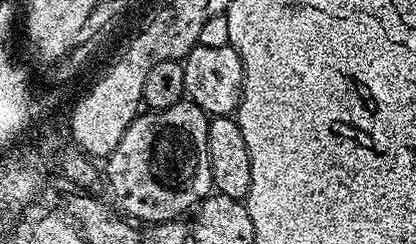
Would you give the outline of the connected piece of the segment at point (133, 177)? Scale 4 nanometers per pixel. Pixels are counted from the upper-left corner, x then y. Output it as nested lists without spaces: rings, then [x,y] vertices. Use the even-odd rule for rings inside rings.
[[[187,100],[165,110],[137,114],[122,140],[118,140],[118,148],[106,159],[106,186],[108,182],[113,196],[120,201],[119,209],[124,209],[129,219],[141,218],[144,224],[169,222],[184,213],[187,215],[213,193],[208,155],[209,121],[202,108]]]

